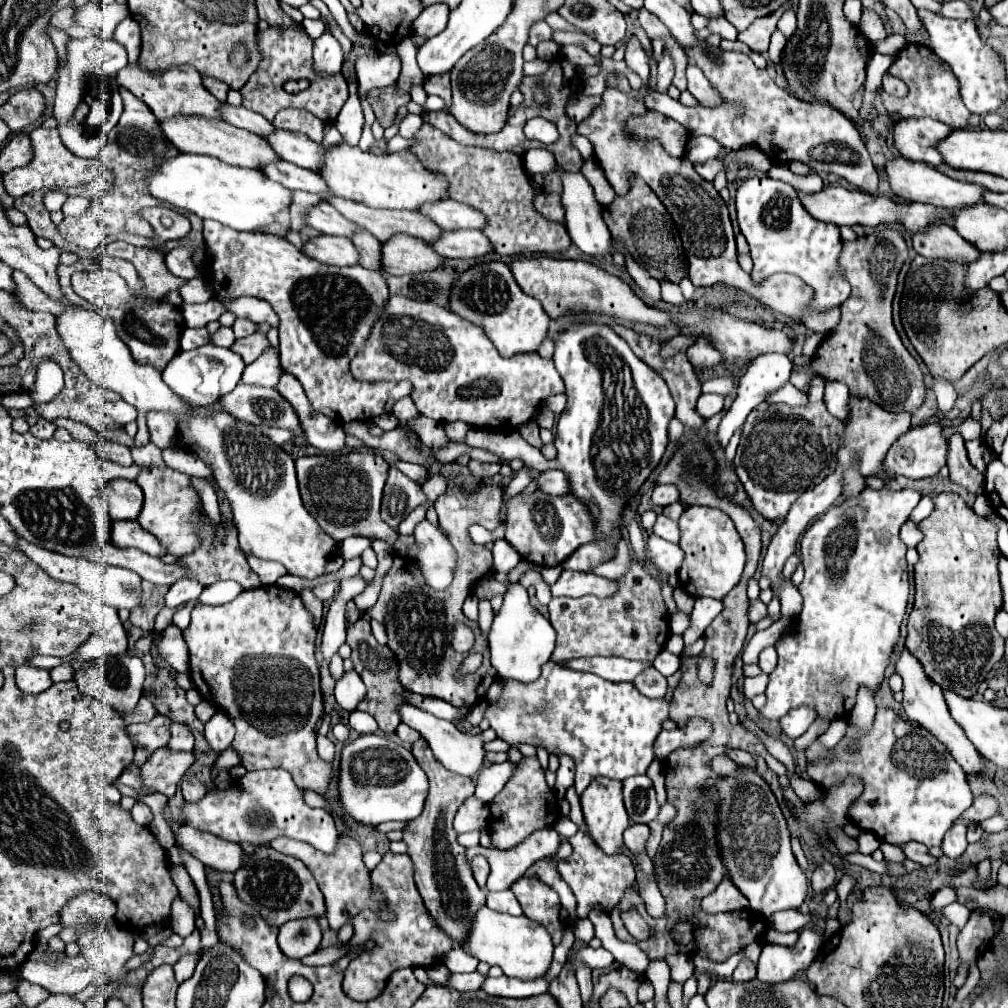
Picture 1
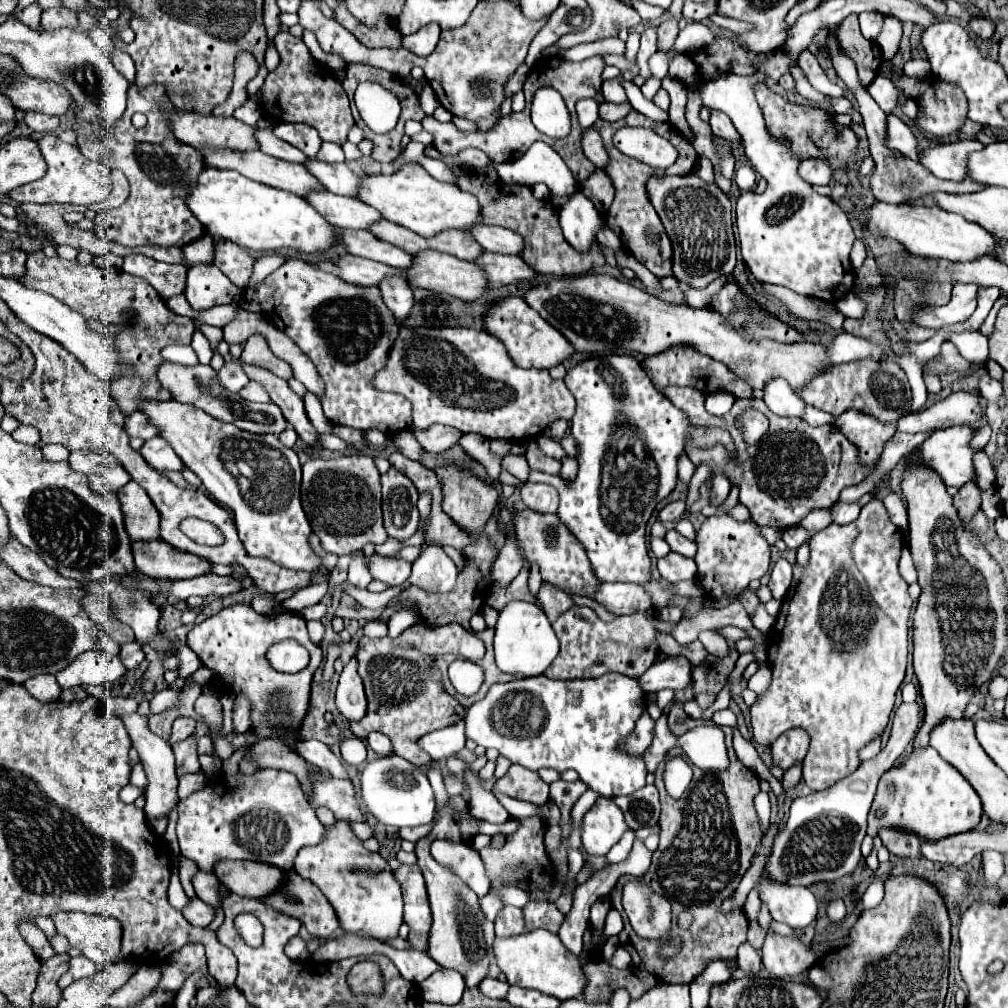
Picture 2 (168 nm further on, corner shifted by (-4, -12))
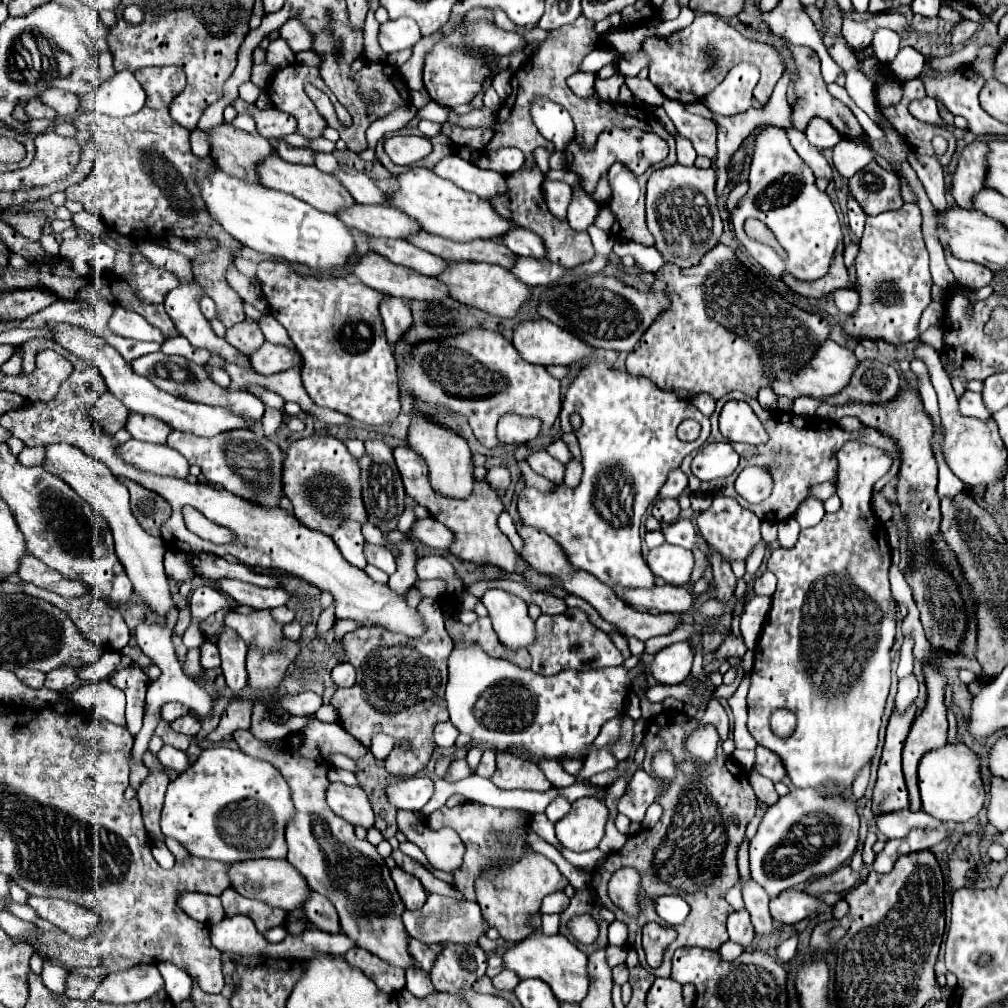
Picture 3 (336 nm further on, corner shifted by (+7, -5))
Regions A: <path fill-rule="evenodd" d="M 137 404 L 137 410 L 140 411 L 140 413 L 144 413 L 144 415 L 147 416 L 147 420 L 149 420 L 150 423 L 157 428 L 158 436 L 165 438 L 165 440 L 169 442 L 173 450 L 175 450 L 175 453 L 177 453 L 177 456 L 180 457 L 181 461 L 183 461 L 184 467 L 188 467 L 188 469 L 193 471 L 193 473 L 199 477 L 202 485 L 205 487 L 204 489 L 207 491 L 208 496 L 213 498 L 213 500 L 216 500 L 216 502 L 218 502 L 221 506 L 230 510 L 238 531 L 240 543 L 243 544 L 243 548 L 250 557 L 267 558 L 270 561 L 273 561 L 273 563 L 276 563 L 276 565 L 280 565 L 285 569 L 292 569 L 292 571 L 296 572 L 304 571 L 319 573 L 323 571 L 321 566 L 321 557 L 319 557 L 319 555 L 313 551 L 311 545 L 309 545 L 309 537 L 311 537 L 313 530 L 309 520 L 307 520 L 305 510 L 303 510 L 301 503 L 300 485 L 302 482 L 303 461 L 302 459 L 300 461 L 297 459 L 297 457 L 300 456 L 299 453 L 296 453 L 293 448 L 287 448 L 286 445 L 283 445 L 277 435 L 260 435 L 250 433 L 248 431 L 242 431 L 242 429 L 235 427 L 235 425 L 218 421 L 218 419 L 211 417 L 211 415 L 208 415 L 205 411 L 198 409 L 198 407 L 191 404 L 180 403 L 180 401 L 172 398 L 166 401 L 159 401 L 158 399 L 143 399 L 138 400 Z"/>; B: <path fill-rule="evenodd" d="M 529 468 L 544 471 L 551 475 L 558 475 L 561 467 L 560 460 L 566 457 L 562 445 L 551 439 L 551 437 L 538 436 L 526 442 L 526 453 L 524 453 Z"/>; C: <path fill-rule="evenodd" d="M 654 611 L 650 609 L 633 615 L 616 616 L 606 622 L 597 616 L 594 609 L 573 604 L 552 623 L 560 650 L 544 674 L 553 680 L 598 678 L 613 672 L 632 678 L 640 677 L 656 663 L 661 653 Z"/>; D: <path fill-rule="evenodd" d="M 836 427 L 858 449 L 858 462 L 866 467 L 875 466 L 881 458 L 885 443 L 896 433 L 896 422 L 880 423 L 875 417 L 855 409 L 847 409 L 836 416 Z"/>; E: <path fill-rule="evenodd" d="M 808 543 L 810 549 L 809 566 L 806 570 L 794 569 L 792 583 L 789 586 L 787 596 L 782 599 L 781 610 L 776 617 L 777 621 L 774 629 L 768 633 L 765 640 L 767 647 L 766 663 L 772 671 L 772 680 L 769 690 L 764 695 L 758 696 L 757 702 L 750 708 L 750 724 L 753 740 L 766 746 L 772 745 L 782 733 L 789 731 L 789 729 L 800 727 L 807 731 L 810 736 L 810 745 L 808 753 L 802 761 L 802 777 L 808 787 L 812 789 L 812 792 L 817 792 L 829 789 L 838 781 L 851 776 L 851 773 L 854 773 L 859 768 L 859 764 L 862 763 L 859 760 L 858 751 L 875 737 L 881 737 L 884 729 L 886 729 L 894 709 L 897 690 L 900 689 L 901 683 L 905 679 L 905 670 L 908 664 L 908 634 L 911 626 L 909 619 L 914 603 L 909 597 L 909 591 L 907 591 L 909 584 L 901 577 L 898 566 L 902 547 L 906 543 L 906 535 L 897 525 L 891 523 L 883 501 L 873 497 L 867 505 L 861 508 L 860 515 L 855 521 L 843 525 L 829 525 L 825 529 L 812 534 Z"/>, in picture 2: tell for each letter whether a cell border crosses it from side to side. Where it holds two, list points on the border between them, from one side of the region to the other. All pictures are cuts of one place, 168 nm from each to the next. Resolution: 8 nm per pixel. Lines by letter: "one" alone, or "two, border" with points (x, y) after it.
A: one
B: two, border (535, 439), (535, 442), (547, 455), (559, 460)
C: one
D: one
E: one

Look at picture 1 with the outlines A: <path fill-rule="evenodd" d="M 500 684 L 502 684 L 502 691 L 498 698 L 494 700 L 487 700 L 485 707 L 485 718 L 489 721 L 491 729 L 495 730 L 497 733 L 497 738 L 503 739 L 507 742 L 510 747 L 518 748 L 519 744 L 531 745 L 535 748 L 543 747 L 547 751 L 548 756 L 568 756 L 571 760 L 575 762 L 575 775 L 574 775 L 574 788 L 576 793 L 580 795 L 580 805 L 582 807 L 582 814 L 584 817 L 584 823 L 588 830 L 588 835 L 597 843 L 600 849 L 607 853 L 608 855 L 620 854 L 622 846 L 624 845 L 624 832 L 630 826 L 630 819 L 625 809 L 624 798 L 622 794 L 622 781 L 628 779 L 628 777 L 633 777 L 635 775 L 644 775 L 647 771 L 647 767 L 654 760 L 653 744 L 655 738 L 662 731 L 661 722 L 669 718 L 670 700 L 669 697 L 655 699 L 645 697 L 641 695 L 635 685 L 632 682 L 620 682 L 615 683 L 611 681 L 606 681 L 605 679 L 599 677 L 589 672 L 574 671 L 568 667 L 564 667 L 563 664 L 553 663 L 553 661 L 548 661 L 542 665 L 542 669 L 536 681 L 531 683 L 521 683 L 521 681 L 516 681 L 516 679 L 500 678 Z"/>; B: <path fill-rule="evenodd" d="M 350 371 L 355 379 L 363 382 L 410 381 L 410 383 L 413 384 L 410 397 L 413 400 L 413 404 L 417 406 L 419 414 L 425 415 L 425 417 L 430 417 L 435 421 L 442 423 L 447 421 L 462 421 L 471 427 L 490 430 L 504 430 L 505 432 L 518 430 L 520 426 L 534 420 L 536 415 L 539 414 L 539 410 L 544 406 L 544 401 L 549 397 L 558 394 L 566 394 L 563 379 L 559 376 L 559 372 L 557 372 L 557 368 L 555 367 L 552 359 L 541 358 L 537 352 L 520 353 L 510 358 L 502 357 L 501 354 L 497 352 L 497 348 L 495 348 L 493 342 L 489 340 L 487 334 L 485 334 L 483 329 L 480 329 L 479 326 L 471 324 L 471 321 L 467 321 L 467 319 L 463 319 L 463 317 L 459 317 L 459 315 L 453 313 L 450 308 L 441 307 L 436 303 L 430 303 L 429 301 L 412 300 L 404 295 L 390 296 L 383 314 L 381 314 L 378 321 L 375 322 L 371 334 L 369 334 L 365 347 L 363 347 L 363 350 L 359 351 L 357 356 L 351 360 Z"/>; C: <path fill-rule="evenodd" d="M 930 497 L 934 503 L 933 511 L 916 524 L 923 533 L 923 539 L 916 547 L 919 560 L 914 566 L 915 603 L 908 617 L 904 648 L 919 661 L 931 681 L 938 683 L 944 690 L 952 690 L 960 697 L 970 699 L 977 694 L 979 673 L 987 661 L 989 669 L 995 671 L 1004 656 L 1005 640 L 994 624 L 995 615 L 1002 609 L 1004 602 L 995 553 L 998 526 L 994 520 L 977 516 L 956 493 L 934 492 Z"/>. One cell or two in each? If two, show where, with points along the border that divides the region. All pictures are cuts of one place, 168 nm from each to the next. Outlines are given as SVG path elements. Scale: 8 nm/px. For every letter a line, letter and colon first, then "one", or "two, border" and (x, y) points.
A: two, border (621, 782), (615, 778), (597, 775), (580, 795)
B: one
C: one

